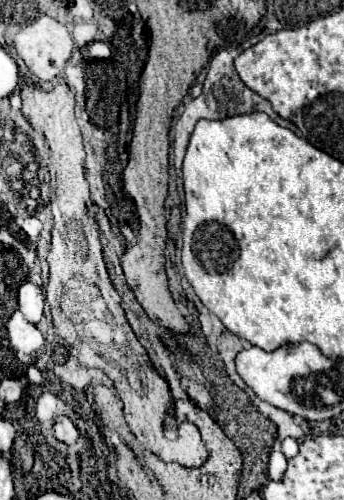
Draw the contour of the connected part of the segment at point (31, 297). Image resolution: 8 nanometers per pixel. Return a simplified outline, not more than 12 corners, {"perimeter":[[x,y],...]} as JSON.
{"perimeter":[[32,282],[18,290],[18,310],[40,326],[44,294]]}

